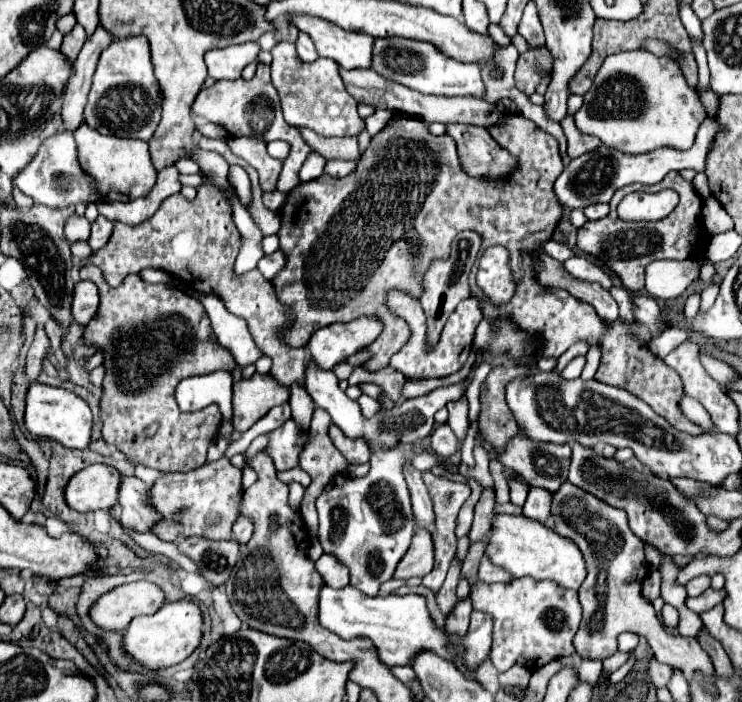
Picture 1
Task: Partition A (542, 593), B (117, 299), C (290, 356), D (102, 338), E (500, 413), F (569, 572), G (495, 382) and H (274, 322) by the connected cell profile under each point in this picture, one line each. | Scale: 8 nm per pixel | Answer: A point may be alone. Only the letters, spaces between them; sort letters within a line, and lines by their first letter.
A
B D
C H
E G
F

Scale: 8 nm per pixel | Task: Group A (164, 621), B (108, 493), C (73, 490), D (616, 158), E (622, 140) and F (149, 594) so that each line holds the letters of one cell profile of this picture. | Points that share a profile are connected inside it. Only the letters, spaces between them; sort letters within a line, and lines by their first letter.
A
B C
D
E
F

